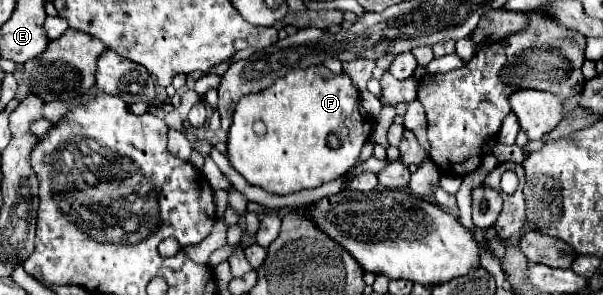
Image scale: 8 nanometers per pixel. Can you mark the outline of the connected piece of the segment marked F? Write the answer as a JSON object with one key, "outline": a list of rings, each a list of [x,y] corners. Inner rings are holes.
{"outline":[[[325,66],[295,70],[279,78],[263,92],[243,96],[233,114],[233,124],[227,138],[227,158],[231,166],[251,184],[269,194],[293,194],[299,190],[317,188],[325,182],[345,176],[359,160],[361,146],[373,130],[373,120],[363,110],[359,90],[347,74],[333,74]]]}

